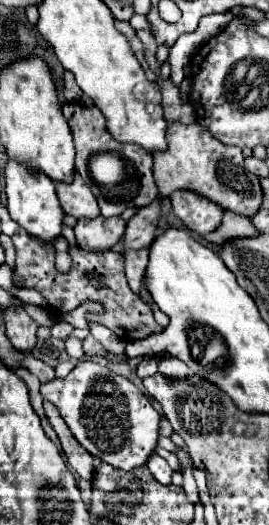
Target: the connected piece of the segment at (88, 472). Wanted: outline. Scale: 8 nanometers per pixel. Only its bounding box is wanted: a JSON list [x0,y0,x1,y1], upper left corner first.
[44,403,100,483]

